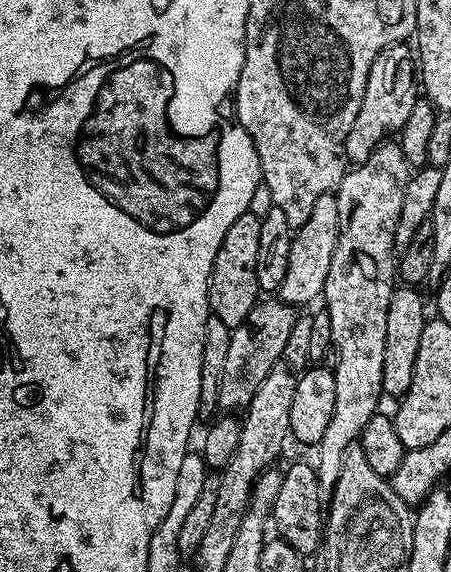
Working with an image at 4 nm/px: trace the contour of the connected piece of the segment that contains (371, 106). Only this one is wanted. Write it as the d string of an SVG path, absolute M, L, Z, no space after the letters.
M408 44L390 45L371 63L371 71L367 75L367 87L363 91L363 103L359 107L359 115L355 115L355 124L347 135L345 144L345 160L350 166L362 165L384 141L400 134L403 123L411 115L411 107L419 99L419 65L415 53Z

